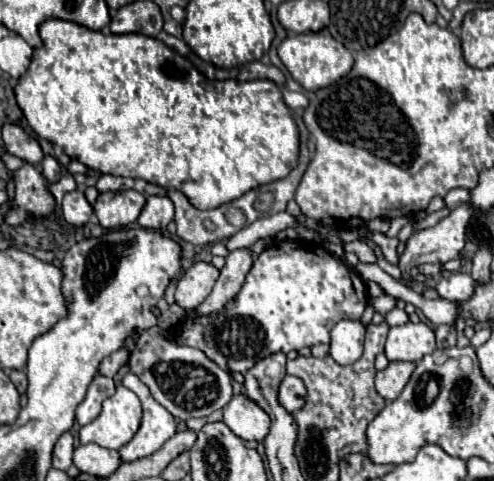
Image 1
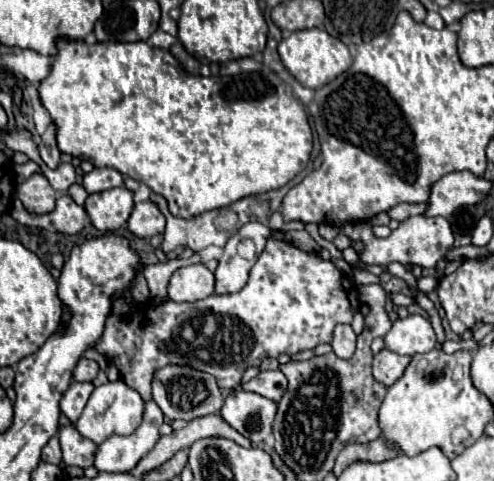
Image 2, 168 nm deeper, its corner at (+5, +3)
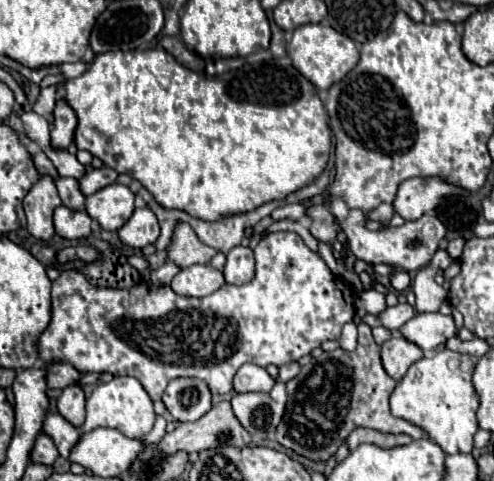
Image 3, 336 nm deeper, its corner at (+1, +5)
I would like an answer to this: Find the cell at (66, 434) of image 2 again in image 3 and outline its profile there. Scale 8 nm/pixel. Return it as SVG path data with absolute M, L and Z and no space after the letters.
M51 411L43 419L43 433L47 433L53 439L61 457L69 457L69 451L73 449L73 443L77 443L79 435L79 431L71 423L67 423L59 413Z

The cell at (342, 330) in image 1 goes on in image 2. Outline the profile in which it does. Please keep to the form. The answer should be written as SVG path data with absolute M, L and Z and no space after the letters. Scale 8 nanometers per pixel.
M351 325L335 327L331 347L333 347L333 353L341 359L349 359L355 353L355 331L351 329Z

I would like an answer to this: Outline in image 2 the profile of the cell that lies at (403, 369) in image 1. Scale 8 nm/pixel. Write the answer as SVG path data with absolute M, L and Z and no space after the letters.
M383 349L381 353L375 355L373 359L373 377L385 385L385 387L391 387L405 371L405 367L409 365L409 357L405 355L399 355L399 353L393 353L393 351L387 351Z

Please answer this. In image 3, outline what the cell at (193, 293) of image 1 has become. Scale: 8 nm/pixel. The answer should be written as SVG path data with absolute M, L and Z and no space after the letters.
M191 265L173 277L171 289L183 297L205 297L217 291L223 283L223 273L211 265Z

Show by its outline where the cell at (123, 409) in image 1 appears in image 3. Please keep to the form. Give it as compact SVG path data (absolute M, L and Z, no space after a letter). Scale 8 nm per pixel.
M113 377L109 383L101 383L93 389L91 397L87 399L87 413L81 431L93 431L97 427L111 427L119 429L129 439L139 439L153 429L155 411L149 393L143 389L139 379L135 377Z

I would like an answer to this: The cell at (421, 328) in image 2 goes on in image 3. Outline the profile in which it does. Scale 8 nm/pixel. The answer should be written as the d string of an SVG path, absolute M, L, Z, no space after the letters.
M417 313L405 327L401 327L401 335L411 343L417 343L423 351L433 351L455 333L457 327L453 317L443 313Z

